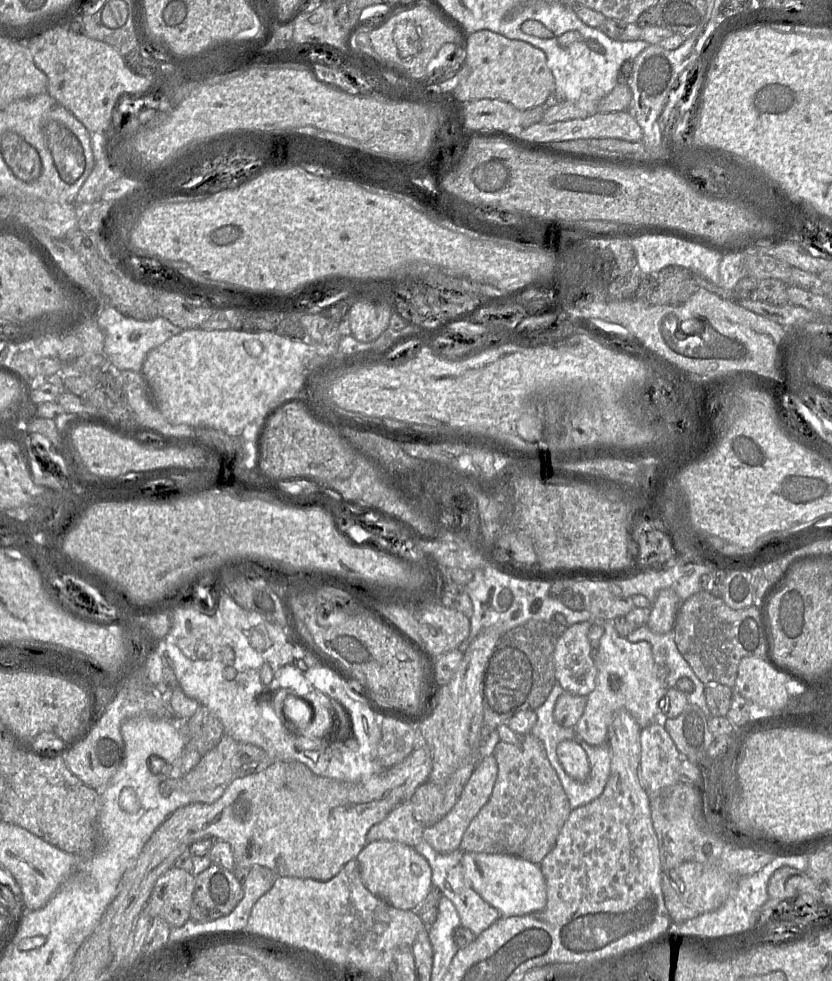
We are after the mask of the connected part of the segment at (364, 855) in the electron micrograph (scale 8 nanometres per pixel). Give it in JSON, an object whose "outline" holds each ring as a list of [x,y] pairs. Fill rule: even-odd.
{"outline":[[[391,840],[367,842],[356,860],[366,888],[395,908],[417,910],[433,888],[429,863],[413,847],[406,844]]]}

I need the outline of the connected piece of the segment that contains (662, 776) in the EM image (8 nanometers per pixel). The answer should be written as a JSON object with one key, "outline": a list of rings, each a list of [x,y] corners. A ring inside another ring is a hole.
{"outline":[[[662,714],[661,719],[640,731],[639,776],[650,799],[675,782],[682,782],[679,781],[682,755],[664,727],[667,719]]]}

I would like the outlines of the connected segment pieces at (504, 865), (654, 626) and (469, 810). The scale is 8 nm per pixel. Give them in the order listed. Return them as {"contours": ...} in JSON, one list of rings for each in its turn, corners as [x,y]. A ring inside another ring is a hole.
{"contours":[[[[463,852],[462,866],[468,885],[497,909],[500,916],[522,916],[546,906],[546,881],[539,864],[509,854]]],[[[673,588],[660,590],[650,608],[651,611],[647,626],[657,634],[672,631],[679,607],[680,598]]],[[[493,755],[484,757],[478,762],[454,807],[441,820],[431,826],[426,826],[423,836],[433,849],[440,853],[450,853],[460,849],[463,835],[471,821],[489,801],[497,776],[498,763]]]]}

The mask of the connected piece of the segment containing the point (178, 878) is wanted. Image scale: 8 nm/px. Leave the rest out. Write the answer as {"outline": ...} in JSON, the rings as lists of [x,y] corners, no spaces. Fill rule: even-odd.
{"outline":[[[177,867],[169,868],[156,881],[146,913],[160,917],[172,927],[181,927],[190,919],[195,876]]]}

